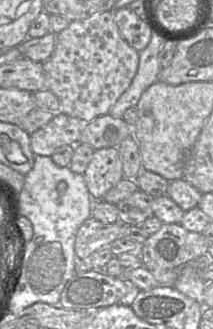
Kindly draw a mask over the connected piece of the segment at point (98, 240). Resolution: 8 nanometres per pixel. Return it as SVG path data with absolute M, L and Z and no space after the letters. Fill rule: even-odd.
M91 216L77 231L74 246L76 257L81 260L87 259L100 248L109 247L112 242L123 237L125 226L132 225L121 222L103 224Z

